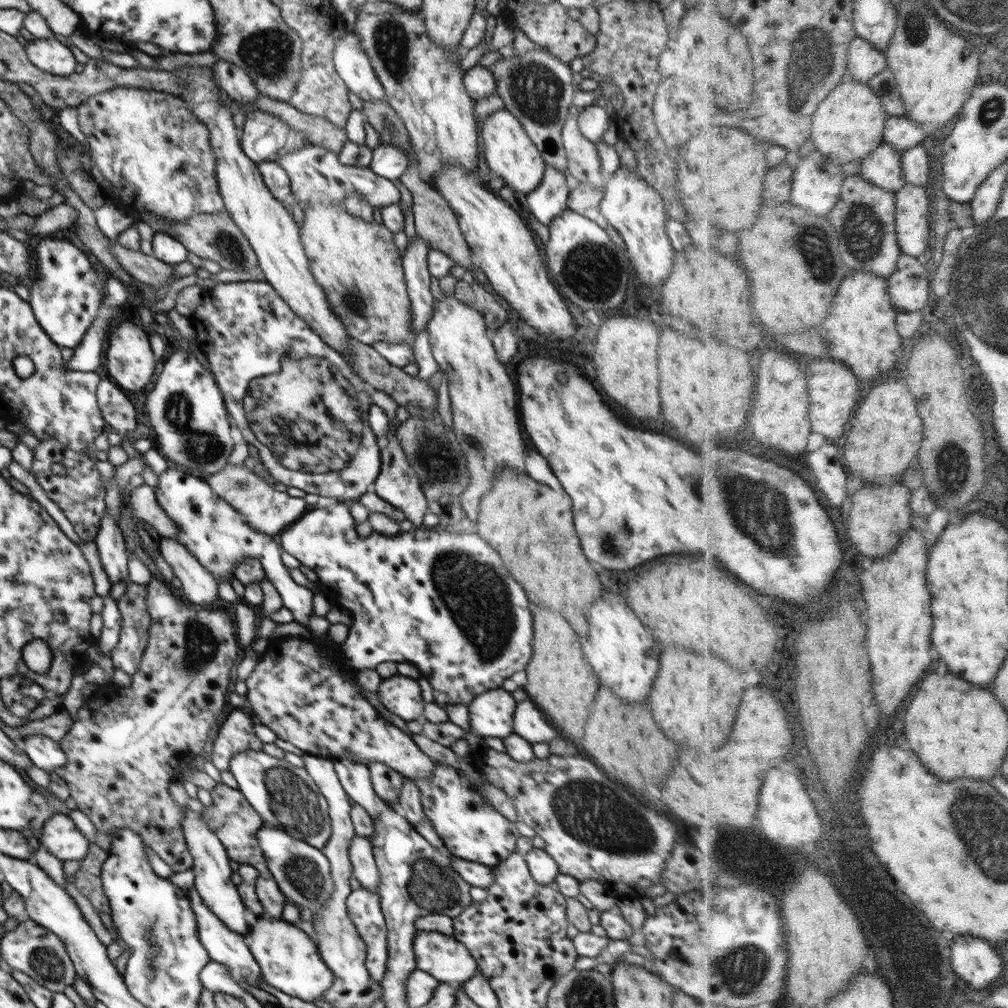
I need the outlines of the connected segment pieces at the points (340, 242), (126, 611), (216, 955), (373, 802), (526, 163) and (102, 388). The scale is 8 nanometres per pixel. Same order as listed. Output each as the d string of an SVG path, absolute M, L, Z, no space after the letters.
M324 197L322 201L308 203L303 212L305 219L304 224L300 226L300 234L307 259L310 261L310 270L322 285L330 308L345 324L349 336L367 345L380 342L412 343L414 338L411 336L413 334L411 300L403 275L403 257L394 244L395 234L390 232L386 225L379 224L375 220L366 222L352 216L352 213L344 209L343 204L332 203L328 197Z
M130 583L126 588L126 592L116 600L123 623L118 644L110 655L115 668L121 668L134 677L149 641L151 622L146 604L147 586Z
M195 887L188 892L194 914L199 928L199 939L202 946L208 951L212 961L228 967L232 980L238 984L246 982L250 986L259 987L260 979L263 978L260 965L253 957L252 951L248 948L246 938L240 933L230 930L210 909L203 903L203 898L197 893Z
M340 757L333 761L333 765L347 795L363 806L374 820L379 811L379 801L371 783L369 767L350 757Z
M504 108L492 113L481 123L482 138L486 147L484 156L490 170L502 178L505 185L514 192L522 192L525 195L532 192L541 183L546 164L536 145L522 129L520 121Z
M102 378L97 388L97 401L104 420L121 436L121 448L129 457L135 457L133 438L129 435L136 428L136 411L132 395L121 389L115 382Z

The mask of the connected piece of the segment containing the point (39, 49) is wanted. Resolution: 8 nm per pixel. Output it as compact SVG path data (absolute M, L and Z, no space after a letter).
M34 38L28 41L25 51L29 62L43 72L62 77L75 73L77 61L72 51L57 38Z

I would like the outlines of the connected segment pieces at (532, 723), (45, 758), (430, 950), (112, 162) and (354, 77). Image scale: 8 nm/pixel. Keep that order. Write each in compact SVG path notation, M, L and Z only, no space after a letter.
M530 700L518 704L516 716L513 718L513 732L533 746L542 742L549 743L558 736L548 718Z
M26 735L24 752L36 768L52 772L66 764L66 755L59 742L44 735Z
M418 930L413 947L417 969L427 972L440 983L458 982L462 986L479 971L474 957L453 936Z
M117 87L90 96L77 110L89 156L103 178L117 187L120 199L133 201L136 211L148 211L165 222L186 222L196 214L225 210L210 132L180 97L136 87Z
M351 29L337 42L333 56L336 73L342 78L346 87L362 101L382 101L385 99L382 84L378 81L368 55L360 44L360 38Z

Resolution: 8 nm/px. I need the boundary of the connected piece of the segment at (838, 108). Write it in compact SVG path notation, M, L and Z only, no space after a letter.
M847 75L838 89L816 111L812 137L815 147L836 164L863 161L884 144L889 116L882 97L872 89L871 84L856 81Z

